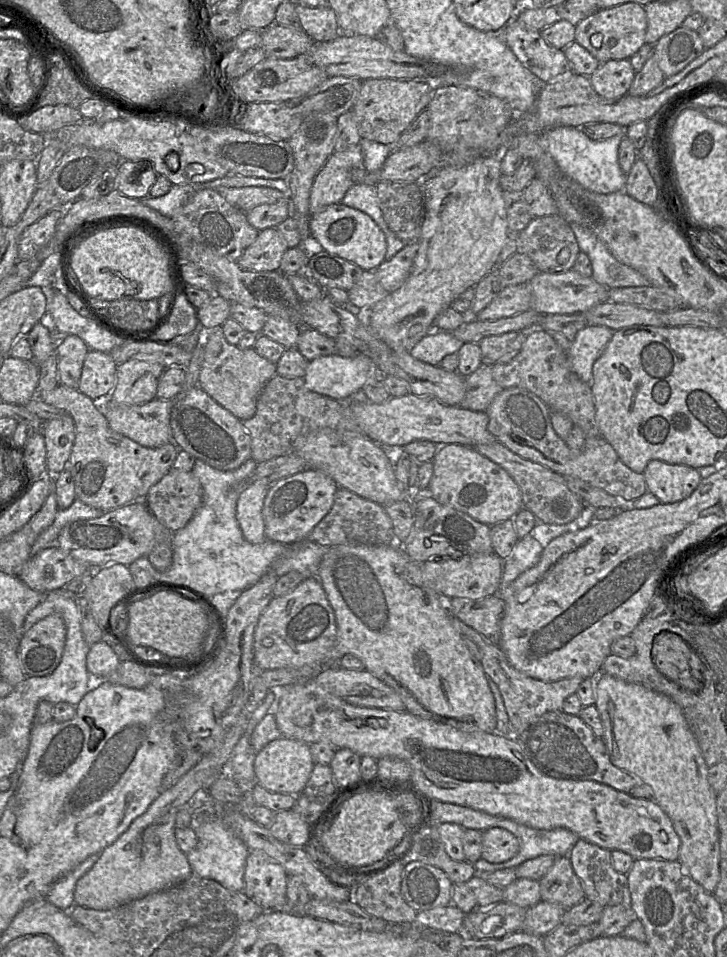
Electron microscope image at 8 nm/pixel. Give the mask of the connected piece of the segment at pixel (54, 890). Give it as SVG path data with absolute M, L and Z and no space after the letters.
M100 853L89 856L72 871L58 879L49 889L45 899L57 908L69 911L74 906L74 888L77 881L92 868L99 856Z

